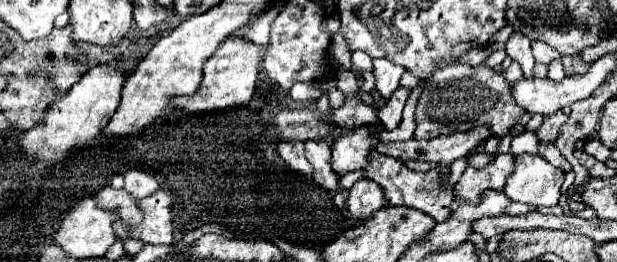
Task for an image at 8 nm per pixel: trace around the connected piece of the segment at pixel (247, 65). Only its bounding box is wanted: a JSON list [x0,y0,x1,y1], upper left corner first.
[174,36,268,114]

